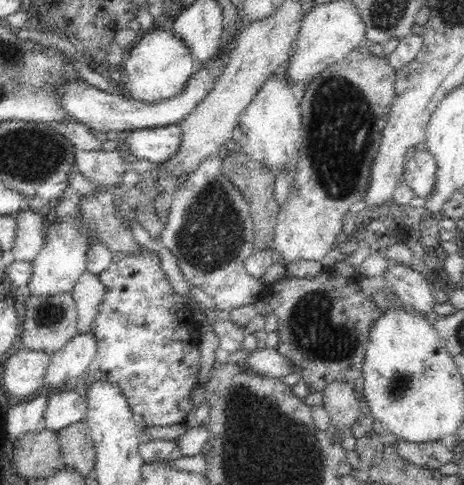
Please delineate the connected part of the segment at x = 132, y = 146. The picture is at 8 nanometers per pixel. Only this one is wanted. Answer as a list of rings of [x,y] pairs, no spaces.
[[[179,124],[128,131],[126,156],[164,163],[180,149],[181,135]]]

